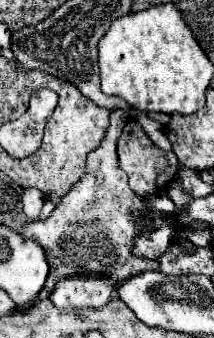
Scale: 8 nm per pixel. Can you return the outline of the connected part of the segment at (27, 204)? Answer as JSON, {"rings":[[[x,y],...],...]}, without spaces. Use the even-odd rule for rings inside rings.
{"rings":[[[24,189],[22,191],[22,209],[24,209],[28,221],[38,219],[42,205],[44,205],[44,195],[38,189]]]}

